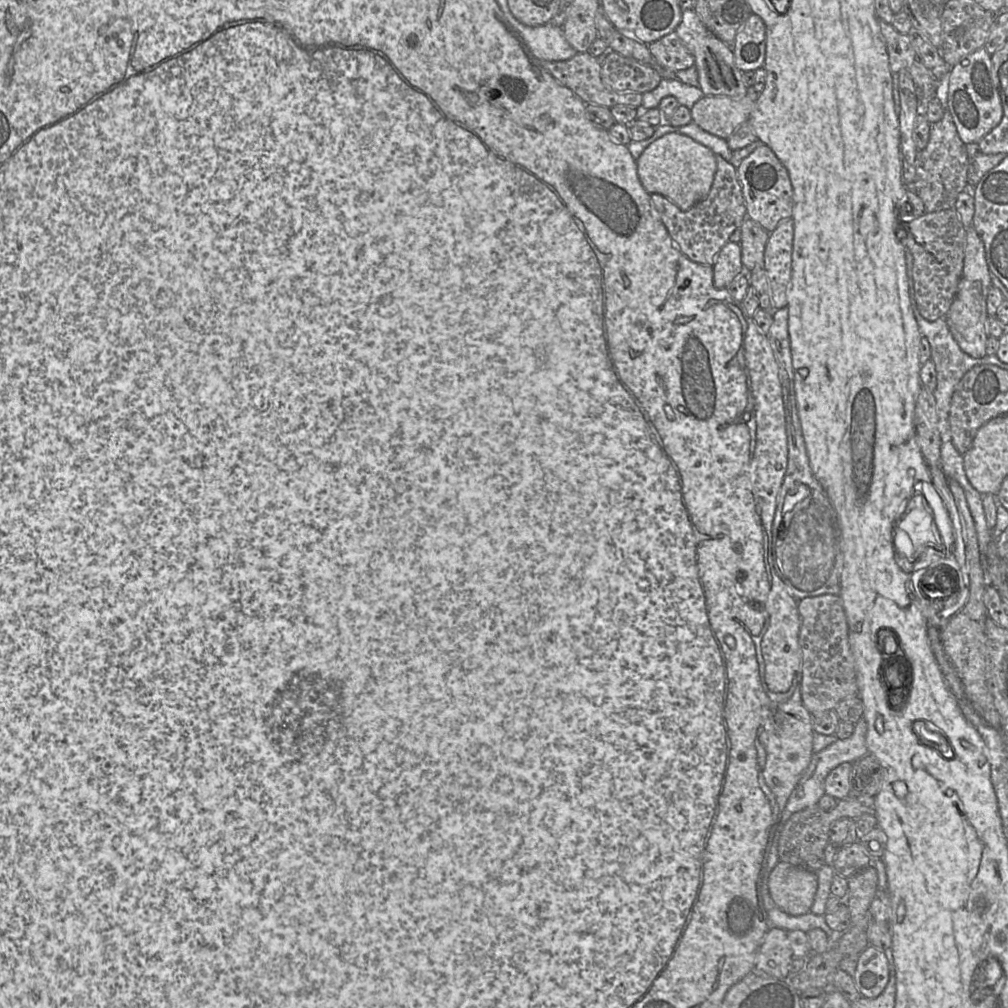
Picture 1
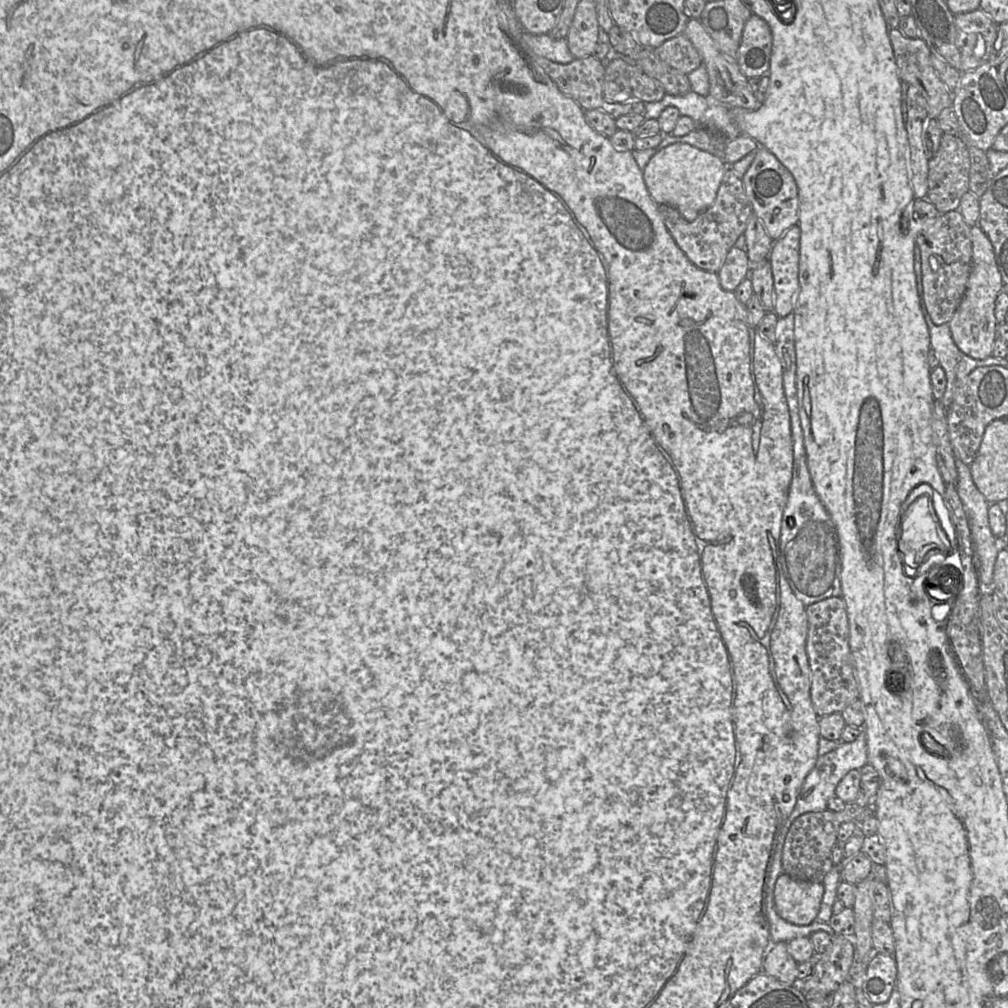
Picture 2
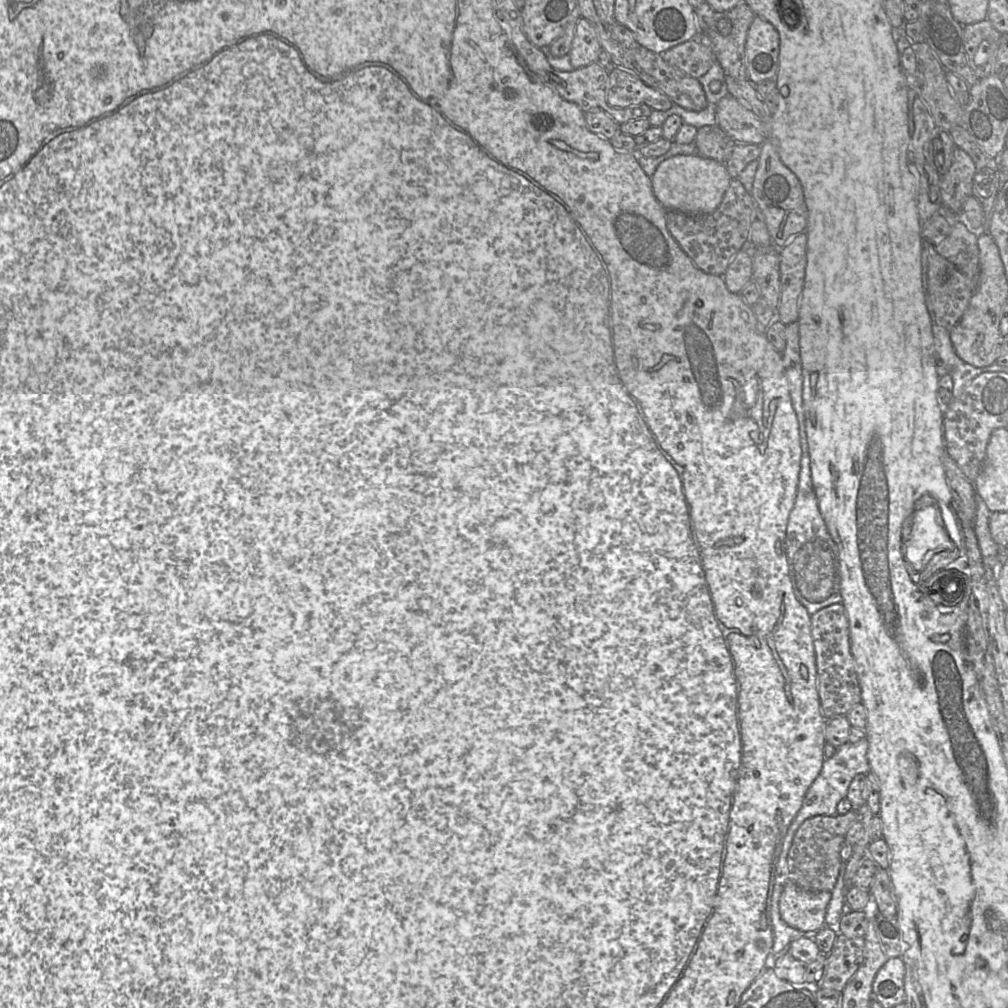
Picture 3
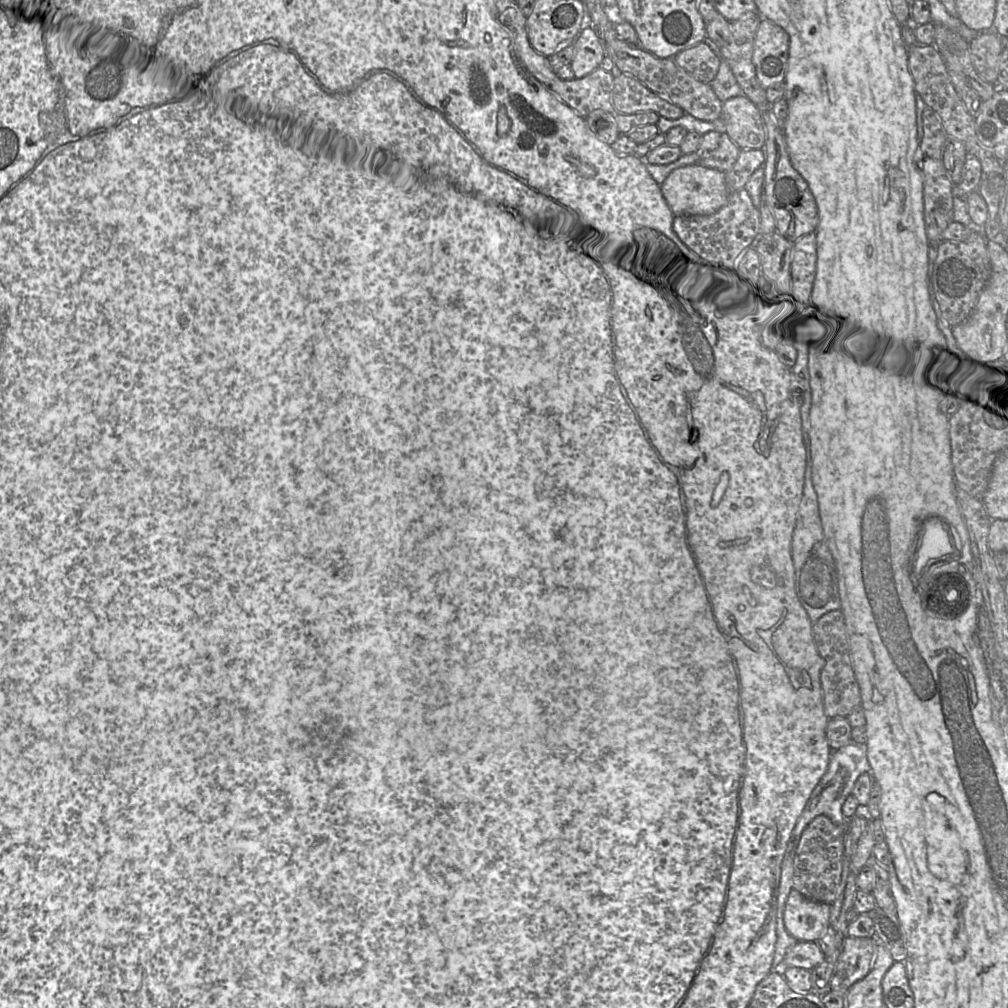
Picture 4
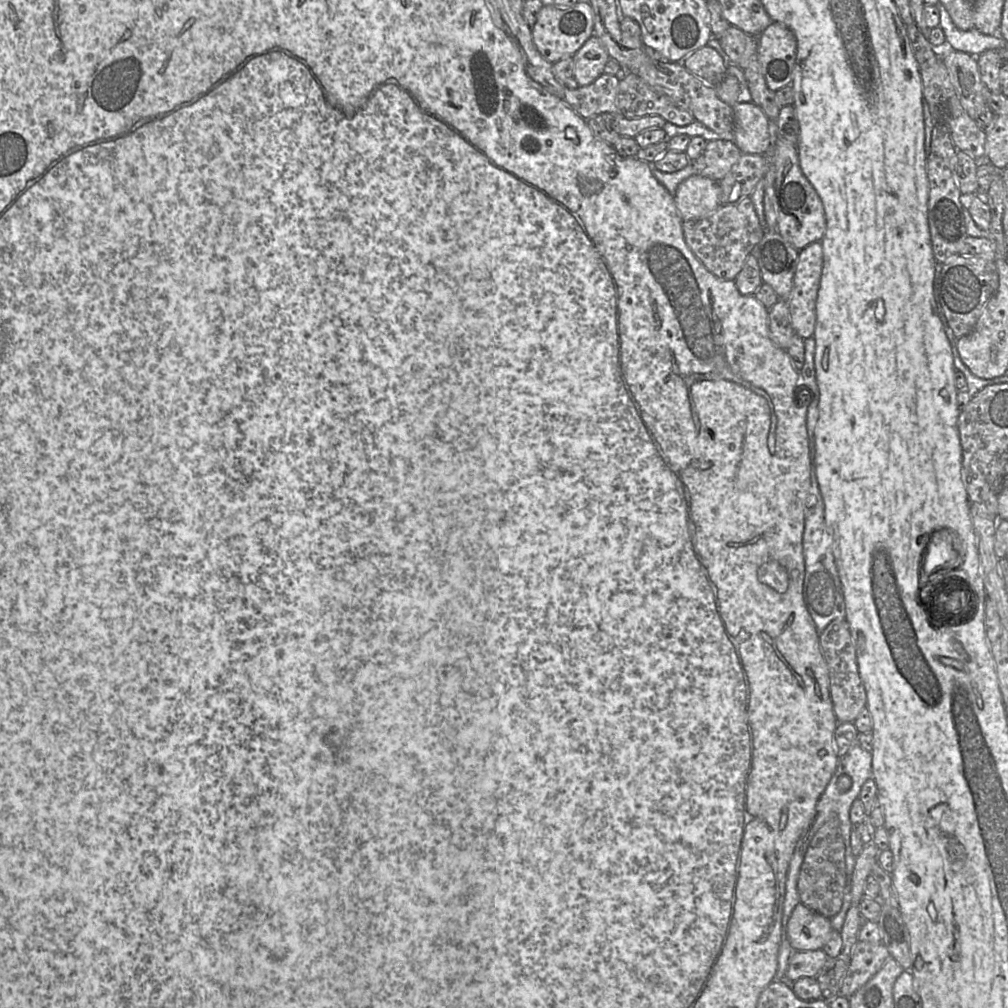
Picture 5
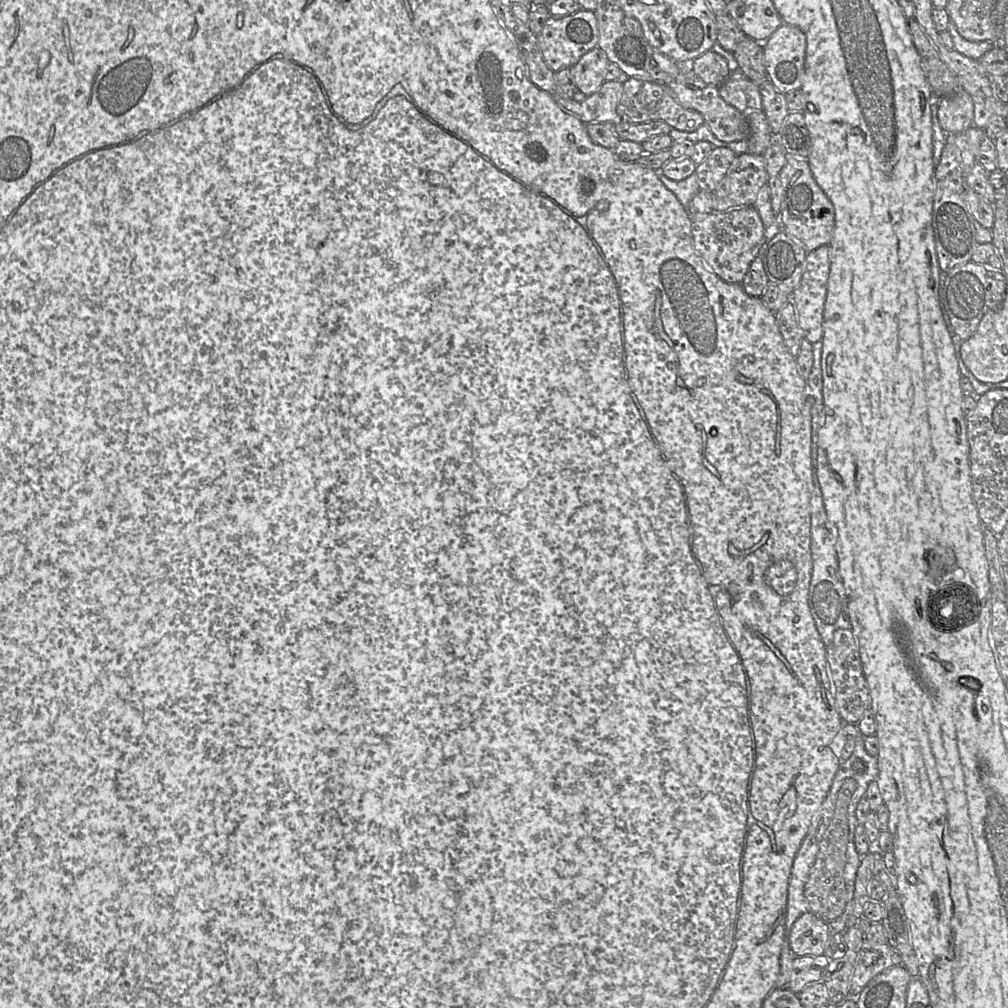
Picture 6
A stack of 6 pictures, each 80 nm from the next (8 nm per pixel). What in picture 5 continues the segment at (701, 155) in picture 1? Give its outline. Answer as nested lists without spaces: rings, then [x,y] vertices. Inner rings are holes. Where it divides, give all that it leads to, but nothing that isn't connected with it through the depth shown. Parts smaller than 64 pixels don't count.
[[[690,176],[674,193],[675,206],[682,221],[699,220],[720,207],[720,182],[703,176]]]

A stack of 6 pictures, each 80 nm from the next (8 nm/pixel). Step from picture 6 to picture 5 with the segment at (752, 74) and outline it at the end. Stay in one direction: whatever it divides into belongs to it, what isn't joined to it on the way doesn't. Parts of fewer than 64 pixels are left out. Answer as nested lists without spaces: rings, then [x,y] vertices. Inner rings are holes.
[[[731,25],[718,39],[733,64],[746,68],[750,58],[758,52],[758,40]]]

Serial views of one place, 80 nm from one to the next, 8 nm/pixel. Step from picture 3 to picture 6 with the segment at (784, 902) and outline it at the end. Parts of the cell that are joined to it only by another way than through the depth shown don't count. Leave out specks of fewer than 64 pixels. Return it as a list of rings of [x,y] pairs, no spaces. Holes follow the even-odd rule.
[[[808,911],[793,923],[789,942],[796,956],[825,955],[830,937],[829,923]]]

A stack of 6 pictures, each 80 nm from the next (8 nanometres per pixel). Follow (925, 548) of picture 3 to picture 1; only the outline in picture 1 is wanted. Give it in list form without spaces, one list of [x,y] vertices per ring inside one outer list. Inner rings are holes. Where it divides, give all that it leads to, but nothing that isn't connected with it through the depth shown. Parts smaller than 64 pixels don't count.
[[[917,494],[898,521],[897,546],[903,558],[914,562],[929,546],[939,546],[936,511],[931,509],[924,494]]]

